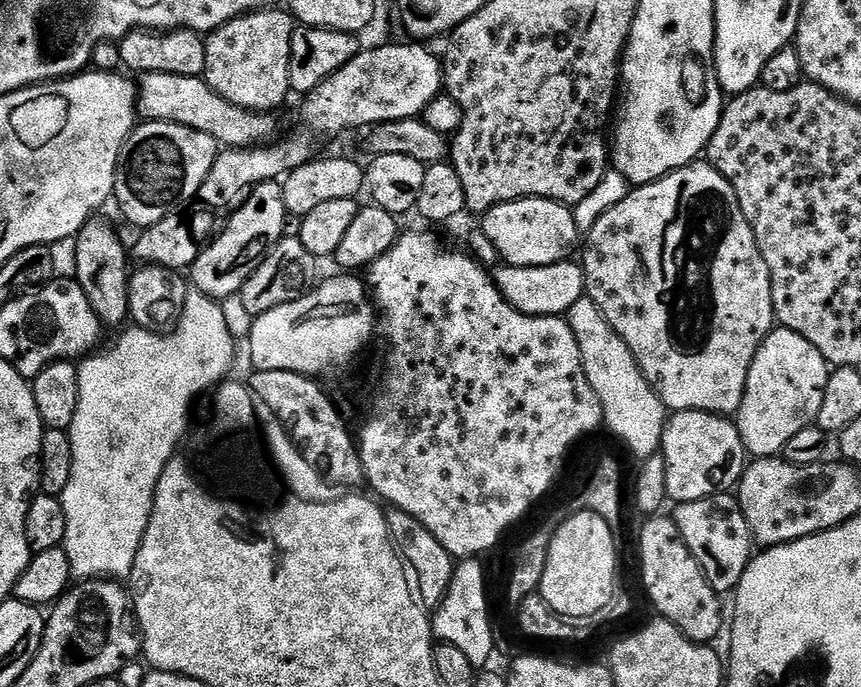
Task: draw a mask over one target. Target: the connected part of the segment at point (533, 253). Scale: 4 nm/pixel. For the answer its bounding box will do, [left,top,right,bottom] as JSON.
[482,200,578,268]

